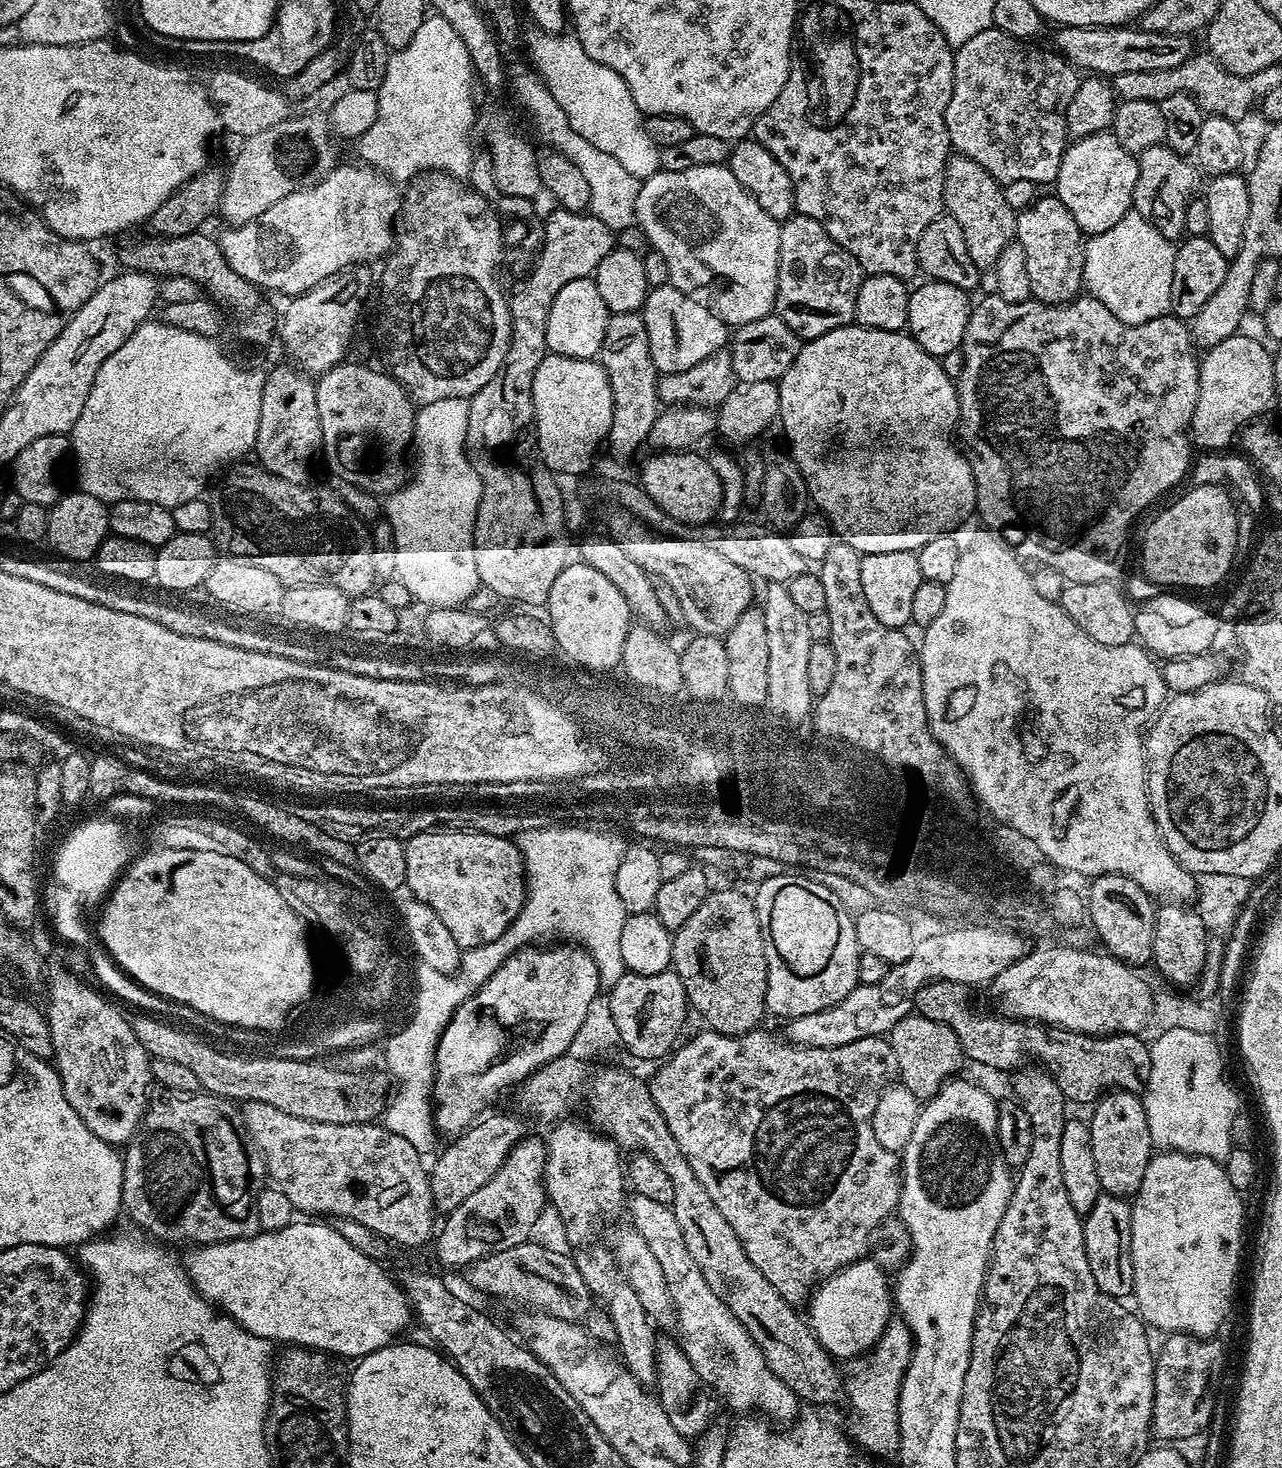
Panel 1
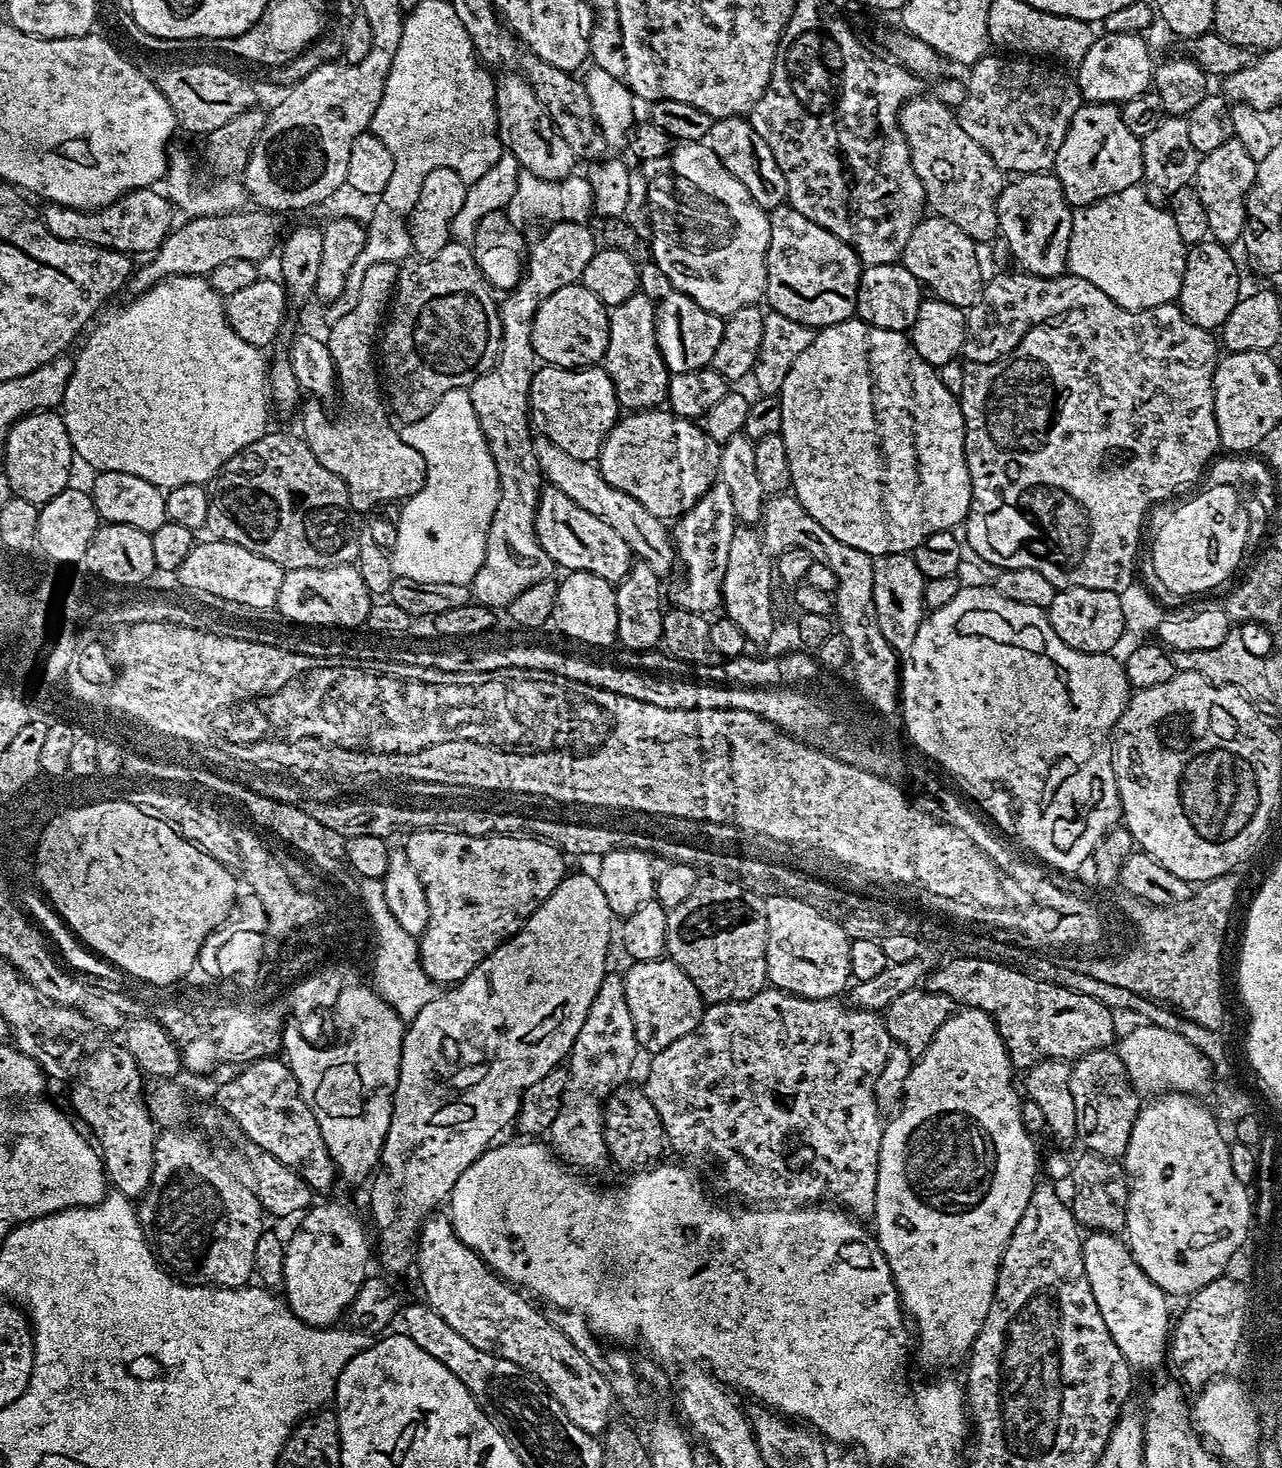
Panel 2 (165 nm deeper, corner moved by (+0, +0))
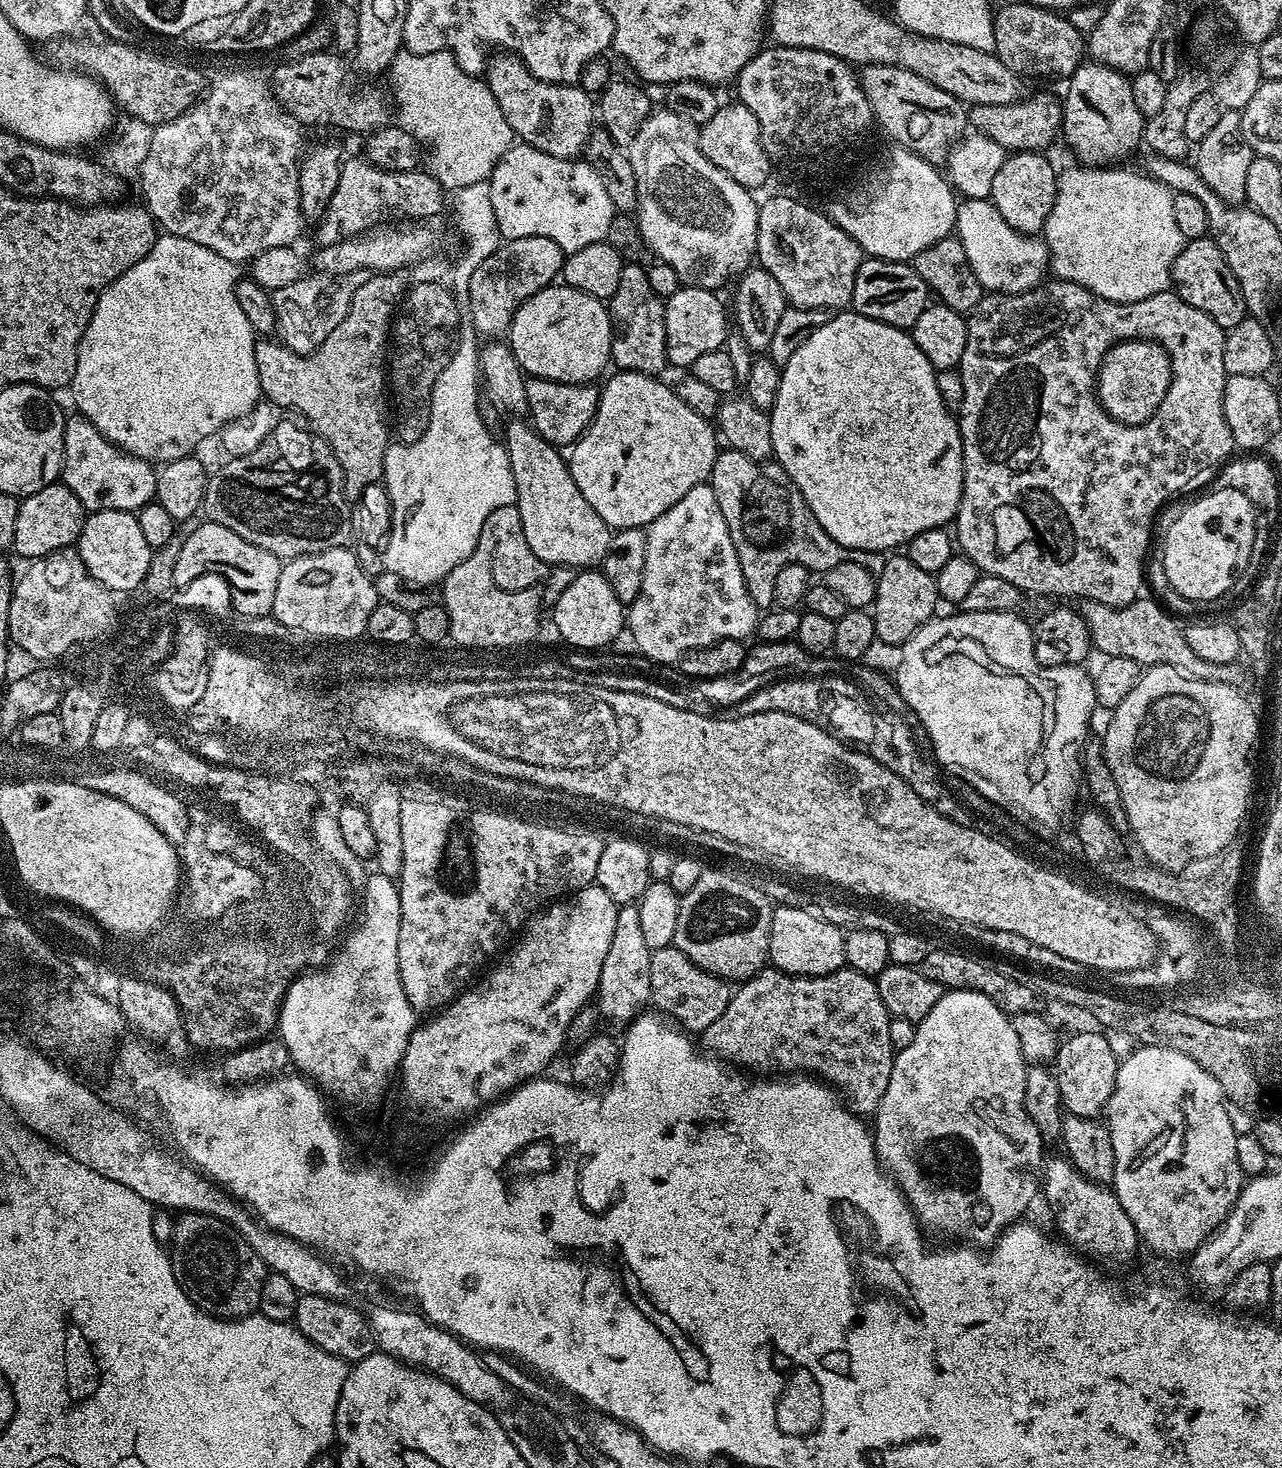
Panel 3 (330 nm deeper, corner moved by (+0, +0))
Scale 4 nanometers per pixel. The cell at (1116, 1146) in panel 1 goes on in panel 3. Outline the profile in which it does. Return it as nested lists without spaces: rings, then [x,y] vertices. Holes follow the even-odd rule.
[[[1103,1031],[1076,1032],[1069,1040],[1061,1039],[1056,1049],[1054,1071],[1065,1109],[1073,1116],[1099,1117],[1107,1109],[1116,1085],[1118,1057],[1110,1050]]]

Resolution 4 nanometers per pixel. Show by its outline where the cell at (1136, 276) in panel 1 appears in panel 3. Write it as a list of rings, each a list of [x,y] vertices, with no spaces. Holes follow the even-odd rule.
[[[1076,166],[1080,168],[1068,168],[1059,173],[1056,181],[1056,197],[1054,206],[1050,210],[1050,218],[1046,218],[1042,239],[1048,245],[1048,259],[1050,261],[1050,272],[1055,279],[1069,280],[1102,298],[1110,298],[1114,302],[1134,302],[1142,298],[1150,298],[1159,292],[1169,291],[1172,282],[1172,267],[1178,258],[1181,248],[1186,241],[1183,234],[1174,223],[1174,193],[1162,182],[1158,182],[1150,174],[1140,172],[1127,172],[1124,166]]]

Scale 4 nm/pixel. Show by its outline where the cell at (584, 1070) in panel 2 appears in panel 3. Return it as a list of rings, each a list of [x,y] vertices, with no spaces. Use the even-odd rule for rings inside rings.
[[[636,904],[619,905],[614,922],[614,938],[610,938],[610,951],[602,961],[602,974],[594,997],[594,1004],[605,1021],[613,1020],[619,1026],[624,1026],[649,1007],[652,998],[650,962],[653,951],[646,946],[646,938],[642,935]]]

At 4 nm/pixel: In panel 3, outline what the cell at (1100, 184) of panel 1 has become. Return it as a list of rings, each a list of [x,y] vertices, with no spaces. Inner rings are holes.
[[[1084,62],[1072,76],[1067,77],[1068,93],[1062,96],[1062,136],[1068,139],[1076,151],[1077,161],[1088,166],[1112,166],[1123,156],[1128,156],[1144,139],[1145,116],[1134,106],[1132,81],[1125,73],[1115,72],[1110,66],[1095,62]]]

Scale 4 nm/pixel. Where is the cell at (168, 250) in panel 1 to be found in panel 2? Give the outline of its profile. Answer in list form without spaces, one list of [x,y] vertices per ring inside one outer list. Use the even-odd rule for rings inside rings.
[[[155,187],[125,192],[122,198],[110,202],[105,208],[94,208],[91,212],[77,208],[63,208],[61,204],[45,203],[43,207],[43,222],[55,237],[70,242],[90,243],[111,251],[129,254],[155,252],[174,227],[172,201],[163,191]]]

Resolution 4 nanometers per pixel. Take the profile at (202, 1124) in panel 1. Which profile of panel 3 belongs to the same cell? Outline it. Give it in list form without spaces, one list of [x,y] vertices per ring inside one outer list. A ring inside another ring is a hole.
[[[181,1212],[175,1217],[170,1245],[172,1269],[180,1287],[197,1308],[222,1320],[241,1320],[259,1309],[266,1277],[264,1260],[231,1224],[202,1212]]]

